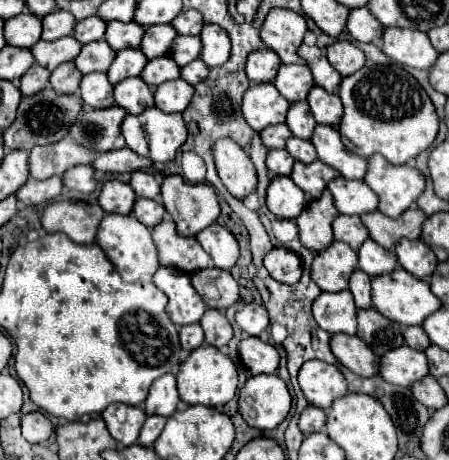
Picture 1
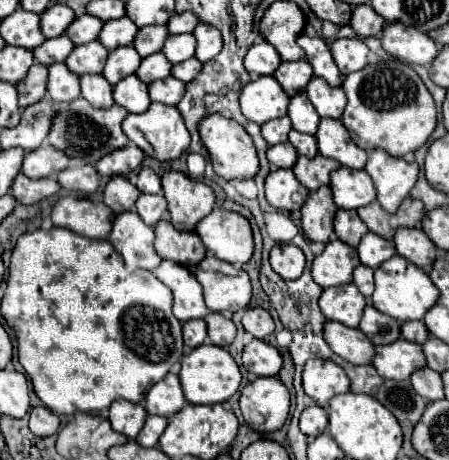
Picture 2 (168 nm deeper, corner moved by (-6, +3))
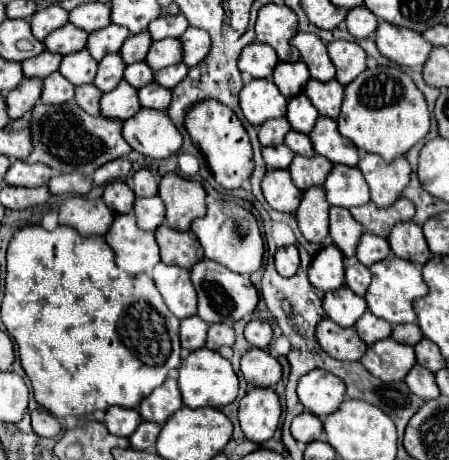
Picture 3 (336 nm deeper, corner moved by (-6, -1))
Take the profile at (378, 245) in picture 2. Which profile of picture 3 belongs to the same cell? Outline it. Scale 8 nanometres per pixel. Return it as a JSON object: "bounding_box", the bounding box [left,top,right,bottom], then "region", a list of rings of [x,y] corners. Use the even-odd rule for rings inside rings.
{"bounding_box":[356,232,390,266],"region":[[[370,232],[362,234],[362,240],[360,240],[358,252],[356,252],[358,262],[362,262],[364,266],[372,266],[372,264],[384,260],[388,254],[390,254],[388,240],[380,238],[376,234],[370,234]]]}

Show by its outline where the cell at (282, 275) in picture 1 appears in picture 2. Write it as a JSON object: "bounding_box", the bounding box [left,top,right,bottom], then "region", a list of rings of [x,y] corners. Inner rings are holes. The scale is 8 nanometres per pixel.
{"bounding_box":[270,244,304,280],"region":[[[278,244],[270,252],[270,264],[284,280],[296,280],[304,270],[304,254],[294,244]]]}

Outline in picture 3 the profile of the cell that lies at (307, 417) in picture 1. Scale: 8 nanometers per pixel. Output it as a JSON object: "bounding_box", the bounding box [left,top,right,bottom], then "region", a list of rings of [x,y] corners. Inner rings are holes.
{"bounding_box":[292,412,324,442],"region":[[[302,412],[298,414],[294,420],[292,420],[292,436],[298,440],[298,442],[314,442],[314,440],[320,440],[322,438],[322,432],[324,432],[324,424],[322,420],[312,414],[312,412]]]}

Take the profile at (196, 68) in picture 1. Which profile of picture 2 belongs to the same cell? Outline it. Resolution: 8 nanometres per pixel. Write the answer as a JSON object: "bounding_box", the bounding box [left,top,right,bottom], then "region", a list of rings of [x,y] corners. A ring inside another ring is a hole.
{"bounding_box":[172,58,202,82],"region":[[[190,58],[186,62],[174,64],[172,66],[172,76],[178,78],[178,80],[182,80],[182,82],[190,82],[190,80],[194,80],[198,76],[200,68],[202,68],[202,62],[198,62],[196,58]]]}

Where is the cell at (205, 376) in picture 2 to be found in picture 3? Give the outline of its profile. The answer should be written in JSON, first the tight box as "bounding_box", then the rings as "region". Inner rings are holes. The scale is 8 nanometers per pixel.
{"bounding_box":[178,348,238,408],"region":[[[208,348],[194,350],[186,360],[182,360],[178,386],[182,392],[184,404],[190,408],[204,408],[204,406],[222,408],[222,406],[234,402],[238,396],[238,376],[236,376],[230,360],[222,358],[218,352],[208,350]]]}

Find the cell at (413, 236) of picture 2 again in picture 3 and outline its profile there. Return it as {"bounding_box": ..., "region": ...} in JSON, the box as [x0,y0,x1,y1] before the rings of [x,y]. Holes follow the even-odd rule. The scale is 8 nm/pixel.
{"bounding_box":[390,222,430,266],"region":[[[400,222],[398,226],[394,226],[394,230],[390,232],[390,248],[398,258],[404,258],[408,262],[420,264],[424,266],[430,258],[430,248],[428,242],[422,234],[422,228],[416,222]]]}

